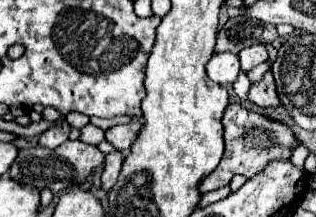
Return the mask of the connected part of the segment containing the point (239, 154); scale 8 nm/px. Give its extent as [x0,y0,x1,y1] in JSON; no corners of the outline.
[199,104,299,194]

